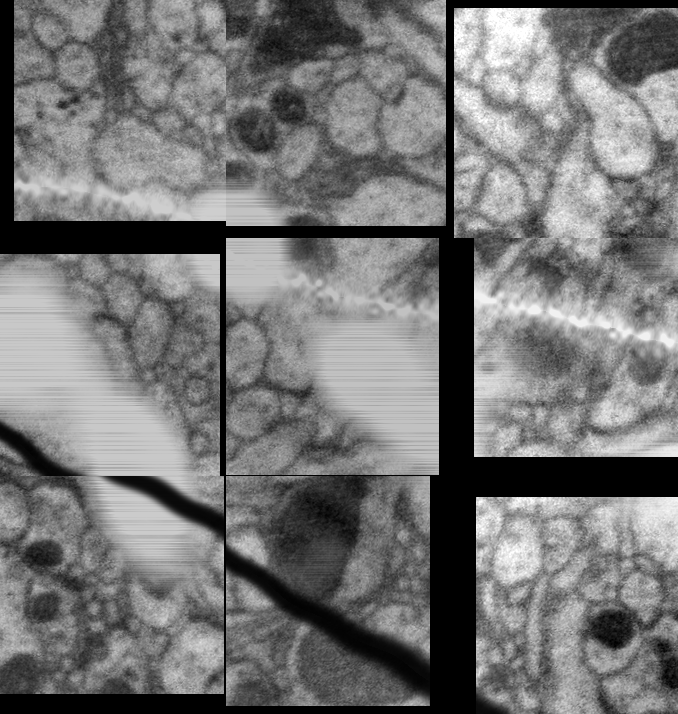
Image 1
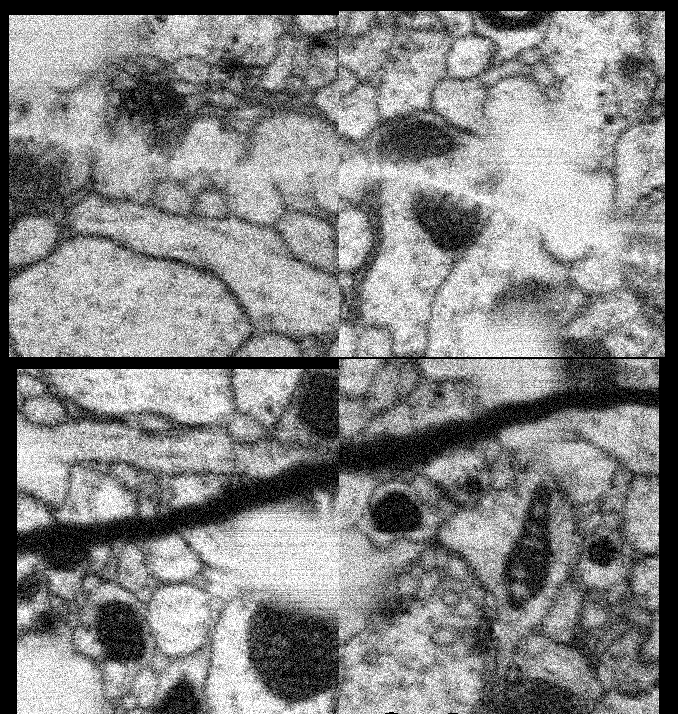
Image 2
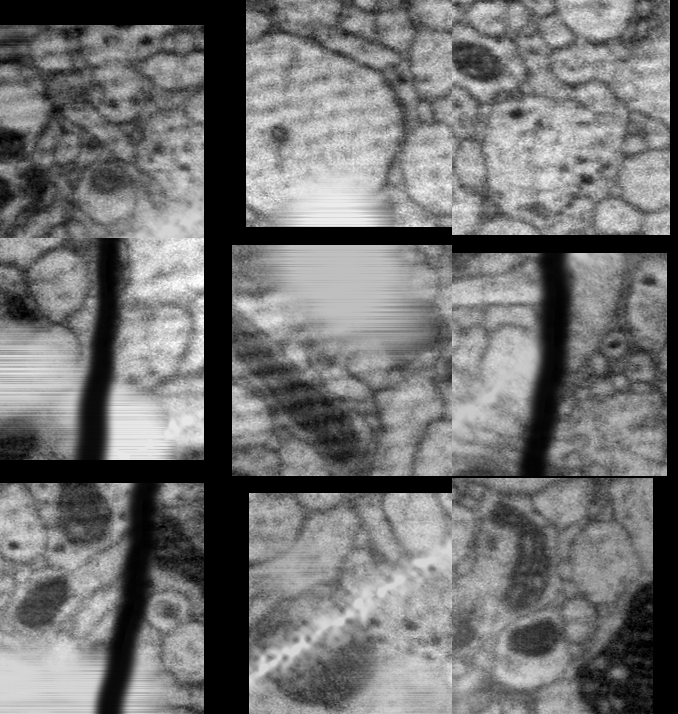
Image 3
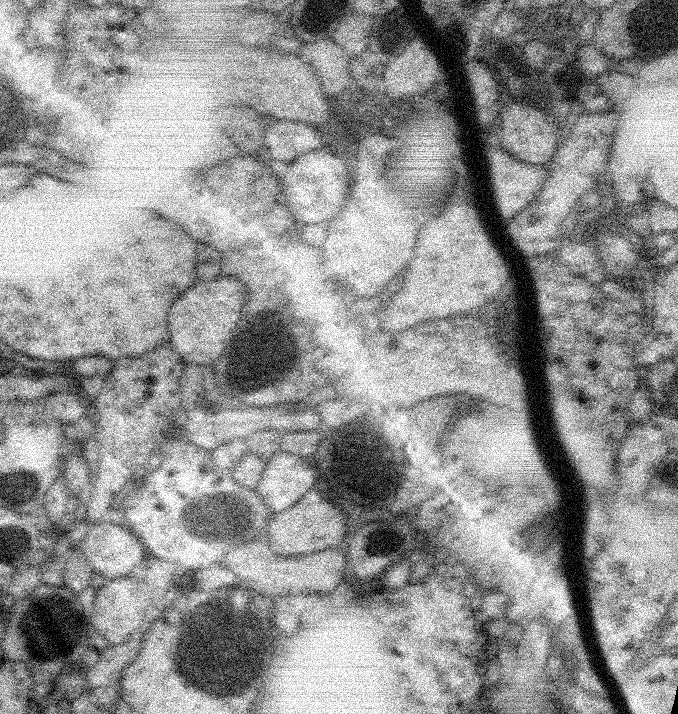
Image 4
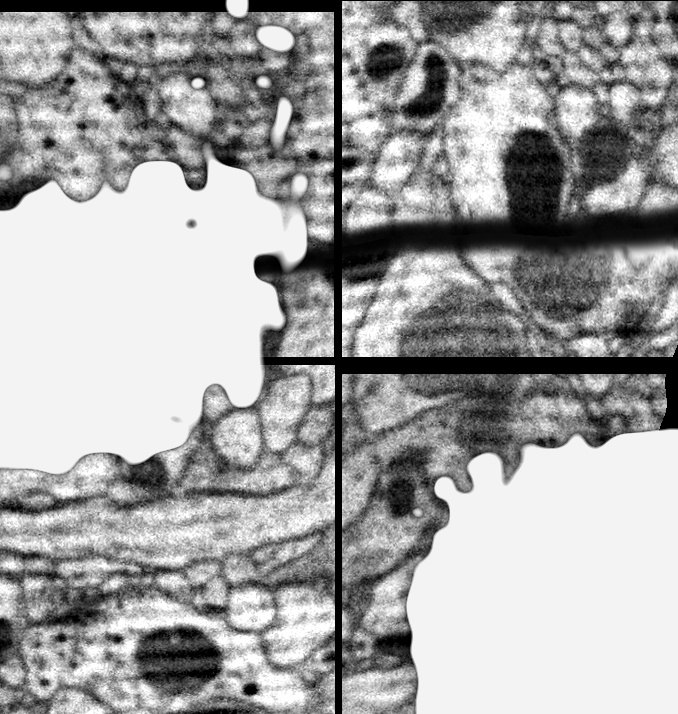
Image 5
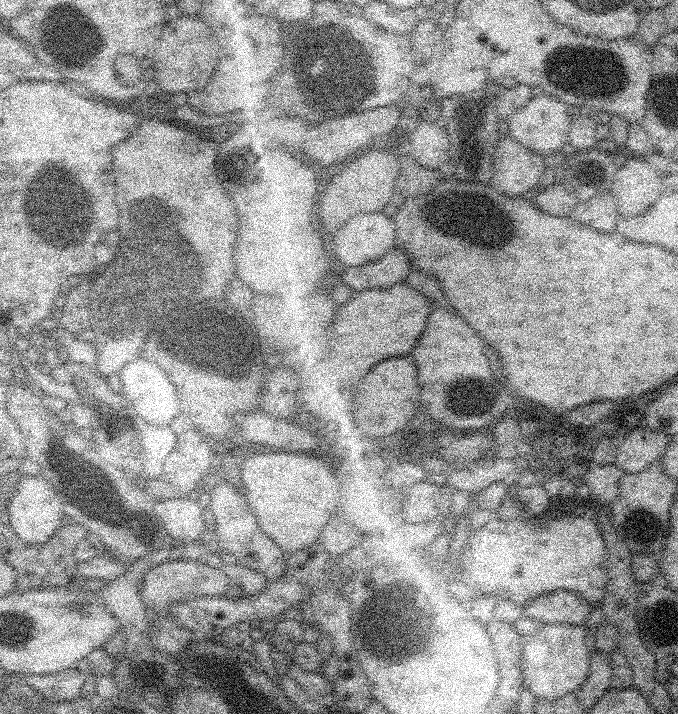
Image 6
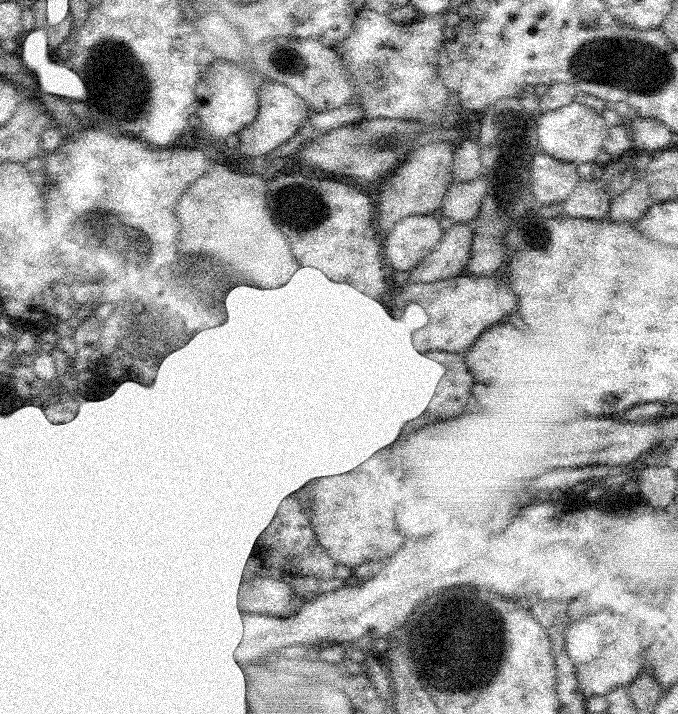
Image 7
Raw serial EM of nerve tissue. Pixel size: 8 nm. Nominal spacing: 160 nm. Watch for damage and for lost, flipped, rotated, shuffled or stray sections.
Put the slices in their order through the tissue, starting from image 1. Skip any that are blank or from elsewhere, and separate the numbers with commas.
1, 3, 4, 2, 5, 7, 6

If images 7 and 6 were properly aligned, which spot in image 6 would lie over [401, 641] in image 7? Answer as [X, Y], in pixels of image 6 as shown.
[350, 626]

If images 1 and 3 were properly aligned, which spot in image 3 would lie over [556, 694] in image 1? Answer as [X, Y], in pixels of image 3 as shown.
[477, 697]

